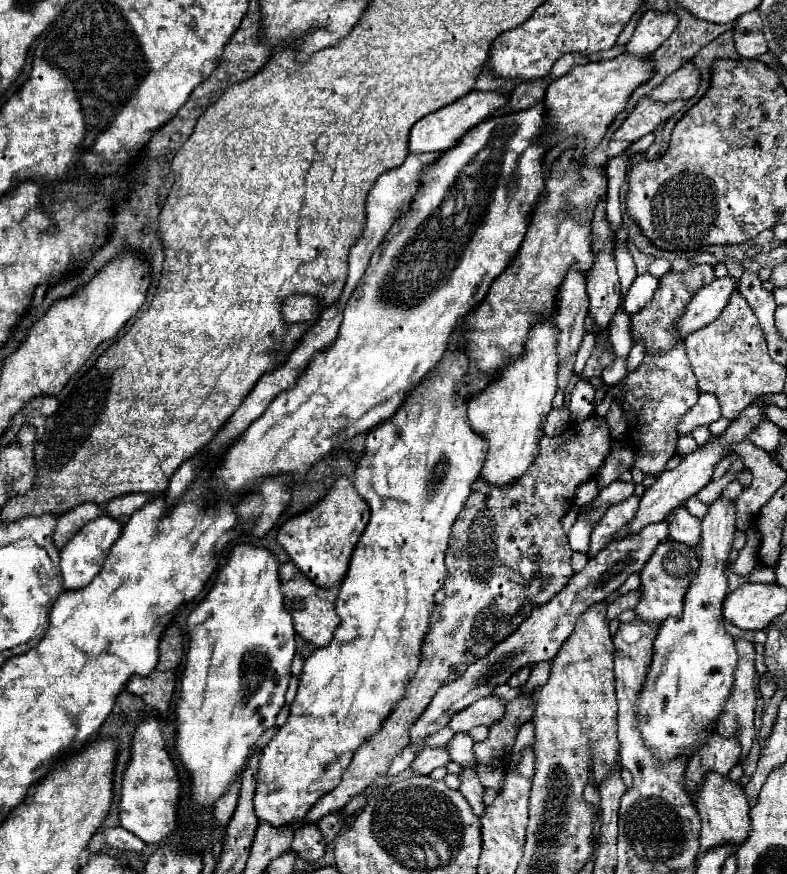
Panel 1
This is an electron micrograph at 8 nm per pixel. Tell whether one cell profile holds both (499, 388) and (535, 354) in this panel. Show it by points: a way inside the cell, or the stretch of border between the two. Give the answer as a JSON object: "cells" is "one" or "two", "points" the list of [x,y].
{"cells":"one","points":[[519,372]]}

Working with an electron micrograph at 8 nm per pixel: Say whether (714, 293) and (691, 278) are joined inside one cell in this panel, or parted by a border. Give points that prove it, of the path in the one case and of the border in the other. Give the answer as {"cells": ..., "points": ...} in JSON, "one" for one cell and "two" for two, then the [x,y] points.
{"cells":"two","points":[[681,340],[673,332],[673,326],[679,320],[680,315],[685,313],[692,297],[695,297],[702,287],[712,283],[715,278]]}

